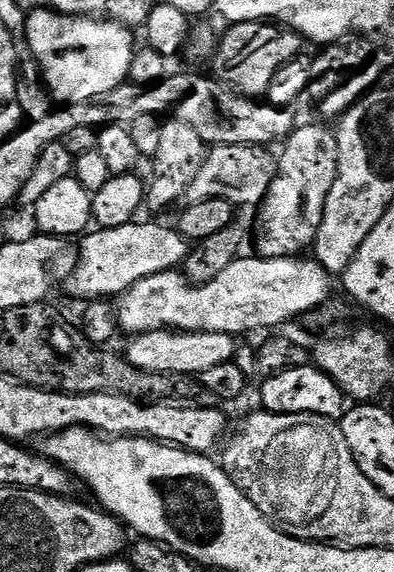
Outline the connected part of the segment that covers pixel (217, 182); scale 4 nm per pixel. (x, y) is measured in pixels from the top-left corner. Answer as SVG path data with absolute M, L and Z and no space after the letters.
M247 145L210 146L199 166L192 172L183 194L184 202L191 204L208 199L222 199L234 205L246 203L247 206L256 208L265 200L275 174L274 160L269 160L267 152L268 150Z

